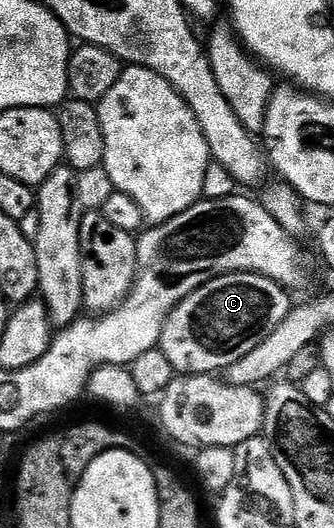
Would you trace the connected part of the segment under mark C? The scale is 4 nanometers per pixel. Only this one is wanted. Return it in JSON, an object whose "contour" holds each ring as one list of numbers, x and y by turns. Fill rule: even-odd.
{"contour":[[234,271,228,275,218,275,208,283,202,283,189,297,185,297,171,311,162,327,158,349,167,357,176,374,210,375,232,367,249,349,257,349,261,341,290,313,293,299,288,292,271,279,254,275,252,271]]}

